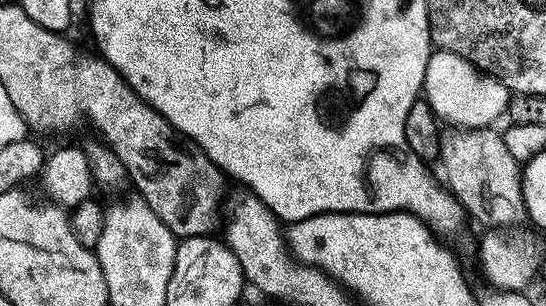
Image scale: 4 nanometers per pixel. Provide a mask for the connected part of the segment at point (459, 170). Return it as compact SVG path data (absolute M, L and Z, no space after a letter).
M493 127L484 128L455 128L443 131L442 145L438 151L442 172L446 175L445 187L450 189L463 206L467 217L475 216L482 224L490 224L491 229L502 230L507 226L518 226L527 219L527 212L522 193L522 172L520 162L508 154L508 146L504 146L502 132Z

